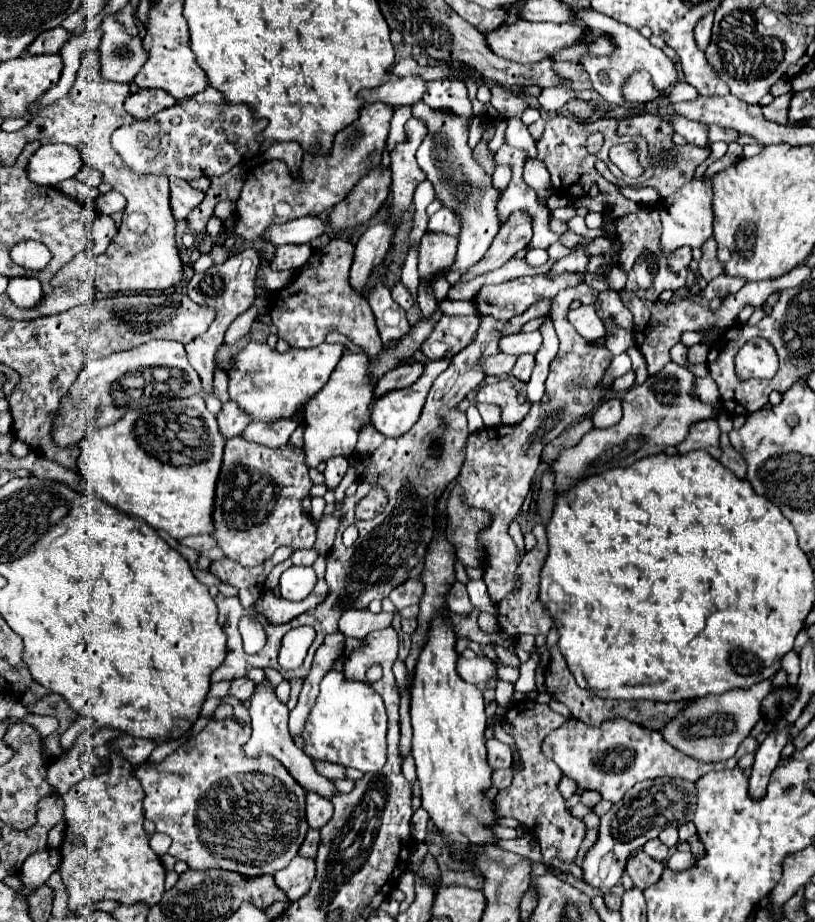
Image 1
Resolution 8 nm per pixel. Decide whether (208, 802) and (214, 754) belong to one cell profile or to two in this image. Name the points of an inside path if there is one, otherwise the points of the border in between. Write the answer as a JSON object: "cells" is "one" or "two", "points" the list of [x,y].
{"cells":"one","points":[[198,776]]}

